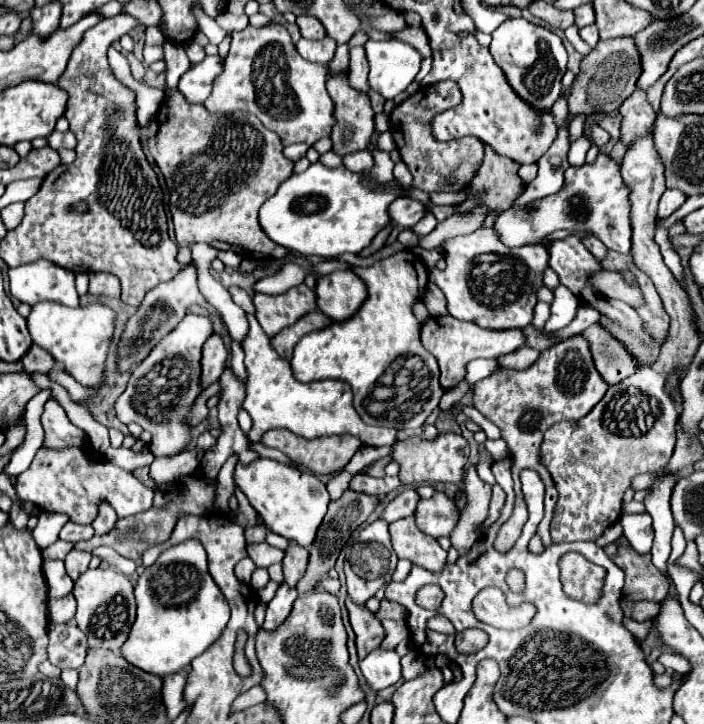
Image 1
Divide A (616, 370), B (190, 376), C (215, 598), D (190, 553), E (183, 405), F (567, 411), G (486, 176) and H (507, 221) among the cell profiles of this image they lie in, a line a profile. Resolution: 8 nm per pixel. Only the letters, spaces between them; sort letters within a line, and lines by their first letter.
A
B E
C D
F
G
H

